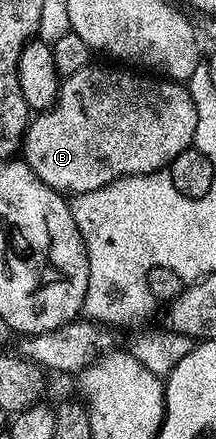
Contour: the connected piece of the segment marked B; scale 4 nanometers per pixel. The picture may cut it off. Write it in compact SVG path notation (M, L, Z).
M90 63L83 66L81 70L75 71L74 74L66 76L64 80L60 82L60 89L54 104L44 112L38 112L36 116L30 120L28 127L25 129L25 135L19 148L20 156L29 164L31 171L35 171L35 175L38 179L43 183L47 183L47 187L51 187L56 193L76 195L78 193L86 193L87 191L99 191L104 185L109 185L121 177L134 177L135 175L143 175L144 173L156 173L164 170L183 150L193 145L196 111L191 95L188 93L184 84L168 79L158 79L153 75L142 75L137 71L124 73L124 71L121 70L124 68L121 67L113 68L117 69L104 69L101 65Z

